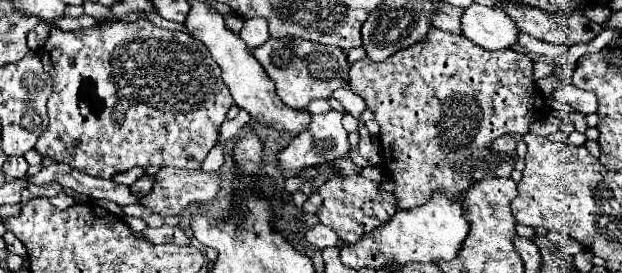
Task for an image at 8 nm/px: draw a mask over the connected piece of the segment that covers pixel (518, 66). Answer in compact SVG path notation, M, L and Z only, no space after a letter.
M436 27L430 29L426 41L400 49L386 61L376 63L362 57L352 63L350 87L366 101L366 107L376 115L380 125L384 171L396 181L394 193L398 197L398 209L424 205L436 189L448 195L464 193L472 185L468 177L470 167L466 165L470 155L476 159L490 159L488 145L494 139L506 133L526 135L530 125L546 109L546 99L534 83L534 63L526 53L514 49L482 49L466 35L444 33Z

